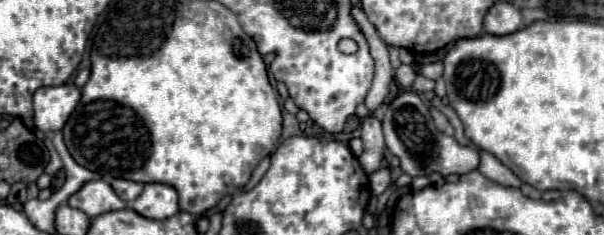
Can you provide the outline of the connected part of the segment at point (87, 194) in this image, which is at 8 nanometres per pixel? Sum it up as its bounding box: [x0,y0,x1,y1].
[69,181,127,219]

